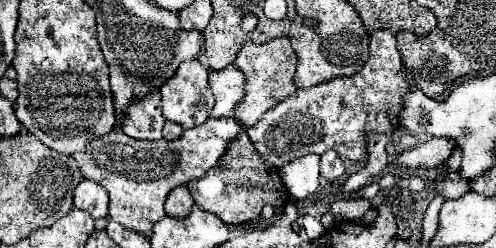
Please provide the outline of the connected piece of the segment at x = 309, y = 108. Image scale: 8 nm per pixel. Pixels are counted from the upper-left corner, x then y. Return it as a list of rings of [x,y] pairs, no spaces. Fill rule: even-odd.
[[[374,31],[370,35],[370,57],[356,75],[330,79],[310,89],[298,89],[266,111],[246,133],[256,151],[274,167],[282,167],[306,153],[322,155],[328,149],[334,149],[340,159],[360,161],[366,155],[366,131],[392,133],[400,127],[398,115],[402,109],[402,95],[408,91],[400,67],[402,59],[392,33]]]

